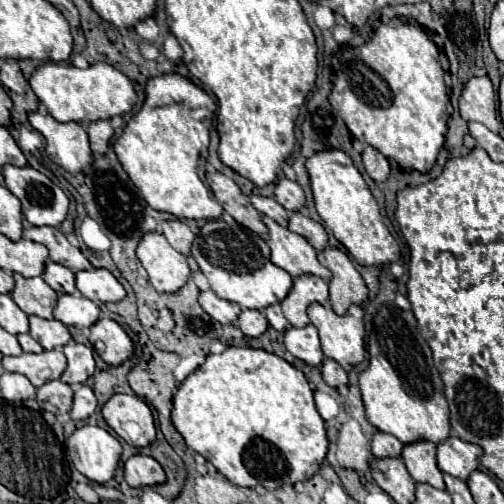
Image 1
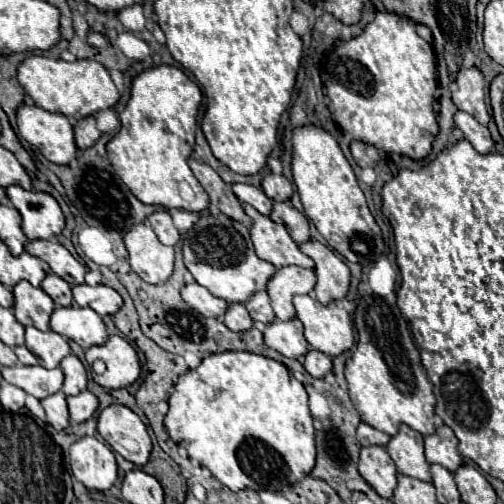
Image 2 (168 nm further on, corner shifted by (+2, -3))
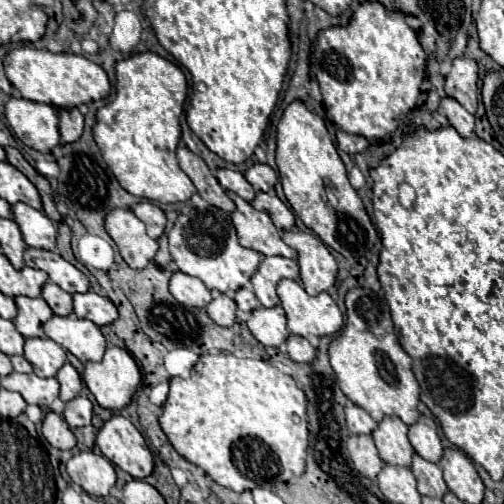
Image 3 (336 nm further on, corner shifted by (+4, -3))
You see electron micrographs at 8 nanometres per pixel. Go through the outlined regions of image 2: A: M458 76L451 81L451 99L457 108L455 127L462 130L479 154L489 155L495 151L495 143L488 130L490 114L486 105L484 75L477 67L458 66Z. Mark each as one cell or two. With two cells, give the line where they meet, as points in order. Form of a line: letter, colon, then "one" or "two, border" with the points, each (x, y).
A: two, border (457, 110), (466, 111), (486, 127)

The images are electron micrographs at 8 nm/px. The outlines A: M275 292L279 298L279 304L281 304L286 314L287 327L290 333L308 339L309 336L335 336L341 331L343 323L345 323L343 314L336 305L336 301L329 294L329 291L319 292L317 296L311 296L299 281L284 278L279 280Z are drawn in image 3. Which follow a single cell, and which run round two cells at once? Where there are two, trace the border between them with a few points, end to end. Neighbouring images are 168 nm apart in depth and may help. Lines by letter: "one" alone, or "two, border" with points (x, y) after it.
A: one

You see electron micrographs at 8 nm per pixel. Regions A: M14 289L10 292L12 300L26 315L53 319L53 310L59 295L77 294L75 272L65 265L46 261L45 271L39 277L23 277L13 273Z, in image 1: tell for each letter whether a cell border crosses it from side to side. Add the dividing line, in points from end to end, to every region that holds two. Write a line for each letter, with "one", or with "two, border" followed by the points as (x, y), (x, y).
A: two, border (41, 275), (43, 280), (58, 296)

